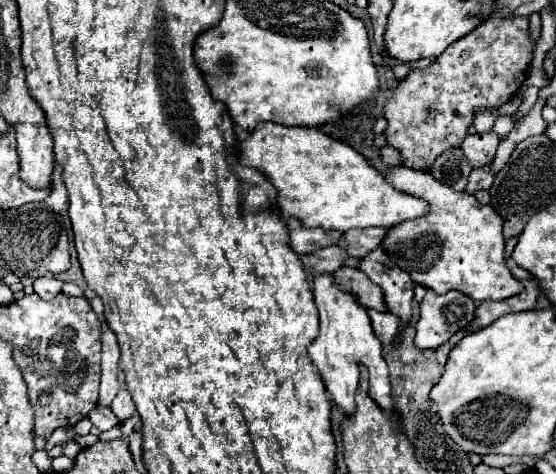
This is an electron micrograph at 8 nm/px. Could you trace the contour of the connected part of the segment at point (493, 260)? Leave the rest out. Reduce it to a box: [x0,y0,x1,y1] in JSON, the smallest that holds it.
[381,166,523,302]

